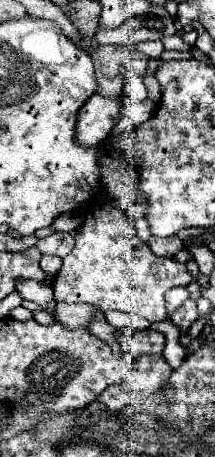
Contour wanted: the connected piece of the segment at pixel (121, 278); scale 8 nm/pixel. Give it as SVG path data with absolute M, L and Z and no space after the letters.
M103 204L87 214L81 230L75 234L75 248L63 258L63 266L53 278L53 292L57 302L85 302L103 312L119 310L143 316L149 322L159 322L167 318L163 294L175 286L187 286L191 280L193 276L185 264L155 256L151 248L135 236L135 226L127 220L125 212Z

